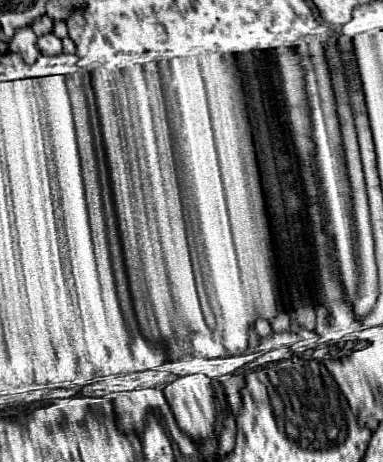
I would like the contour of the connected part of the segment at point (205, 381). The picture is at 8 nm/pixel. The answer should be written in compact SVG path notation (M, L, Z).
M194 373L178 377L164 387L164 397L178 427L192 441L202 441L214 431L214 380L202 373Z

